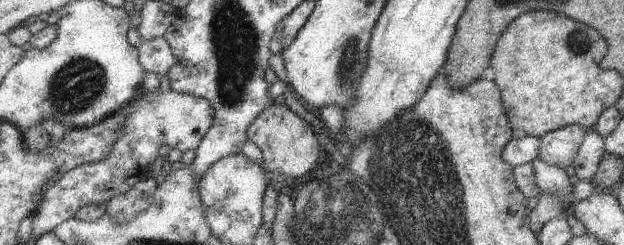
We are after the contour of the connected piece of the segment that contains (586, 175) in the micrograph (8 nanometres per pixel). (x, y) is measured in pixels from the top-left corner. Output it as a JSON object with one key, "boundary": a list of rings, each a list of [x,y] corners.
{"boundary":[[[587,130],[569,170],[573,180],[587,179],[591,182],[603,152],[605,148],[602,137],[597,132]]]}

